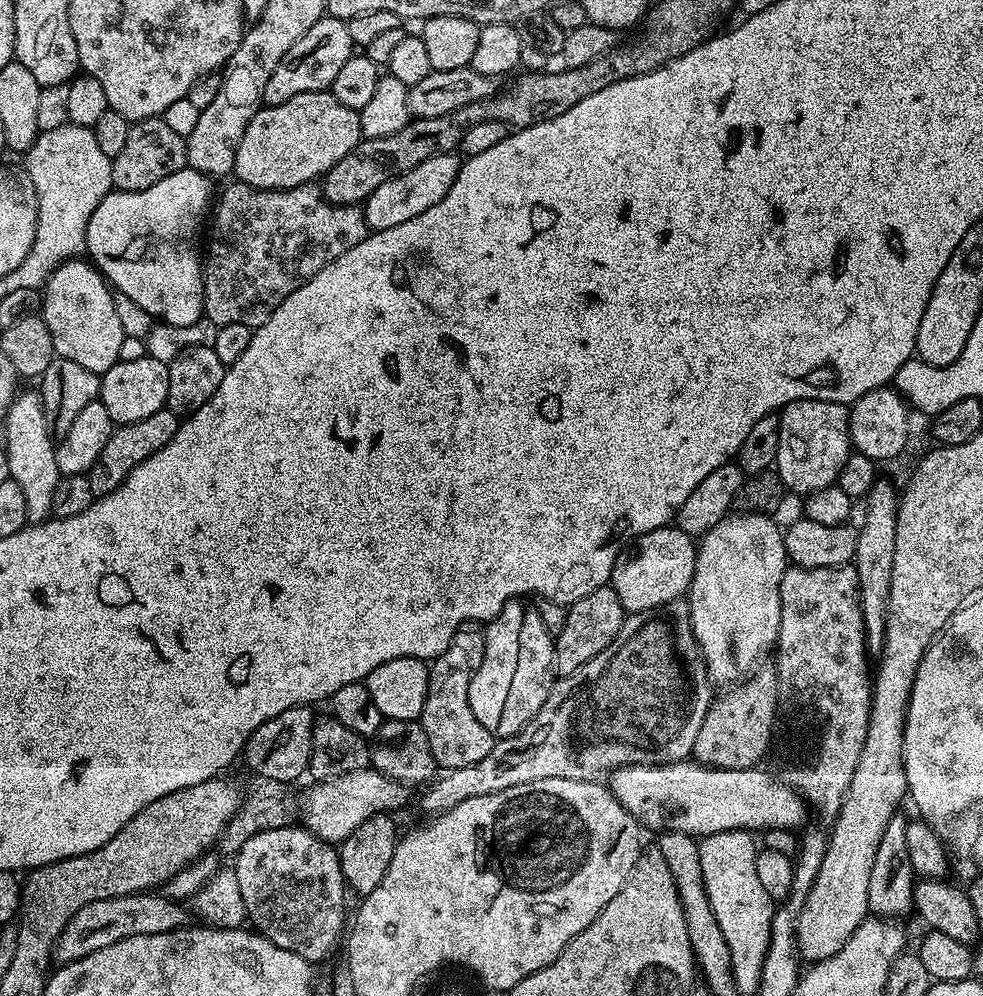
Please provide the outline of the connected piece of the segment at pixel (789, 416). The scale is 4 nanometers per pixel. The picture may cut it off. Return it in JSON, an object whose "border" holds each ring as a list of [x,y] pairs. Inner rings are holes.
{"border":[[[795,400],[778,413],[780,433],[774,471],[789,493],[807,494],[831,488],[853,451],[848,433],[849,409],[825,400]]]}

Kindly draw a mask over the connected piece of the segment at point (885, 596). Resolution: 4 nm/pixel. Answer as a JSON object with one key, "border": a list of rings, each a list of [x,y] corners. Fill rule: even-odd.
{"border":[[[884,478],[876,479],[874,486],[870,486],[864,506],[864,525],[859,525],[856,533],[854,567],[860,583],[864,641],[869,653],[879,654],[884,651],[886,614],[890,602],[890,574],[894,574],[894,538],[896,537],[898,488],[895,488],[890,481],[884,480]]]}

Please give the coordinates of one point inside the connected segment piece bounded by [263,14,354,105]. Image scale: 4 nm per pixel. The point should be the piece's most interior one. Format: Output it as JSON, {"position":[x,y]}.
{"position":[310,65]}

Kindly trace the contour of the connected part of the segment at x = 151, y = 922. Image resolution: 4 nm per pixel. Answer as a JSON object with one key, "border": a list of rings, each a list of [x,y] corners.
{"border":[[[145,890],[131,896],[86,902],[86,906],[82,906],[82,910],[78,910],[78,914],[66,922],[56,943],[55,963],[63,966],[78,958],[86,958],[86,954],[94,954],[94,950],[102,950],[102,946],[114,946],[114,942],[122,942],[122,938],[134,938],[138,934],[166,934],[189,927],[185,905],[167,894],[159,896],[158,893],[156,890]]]}

